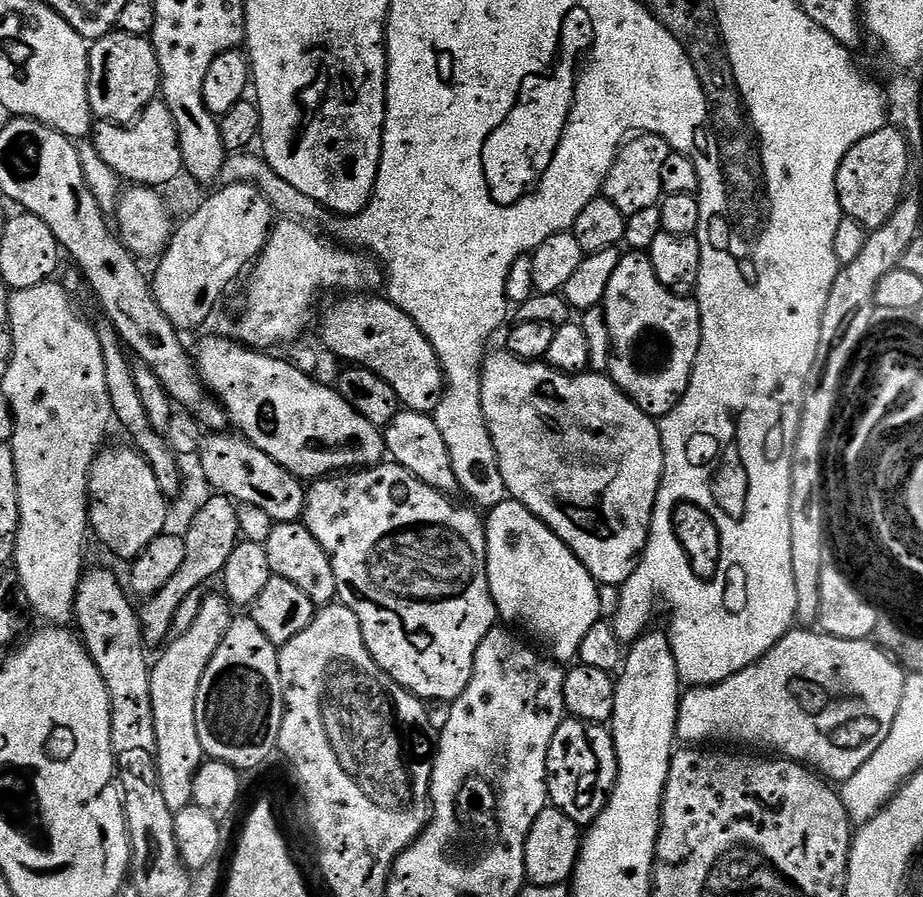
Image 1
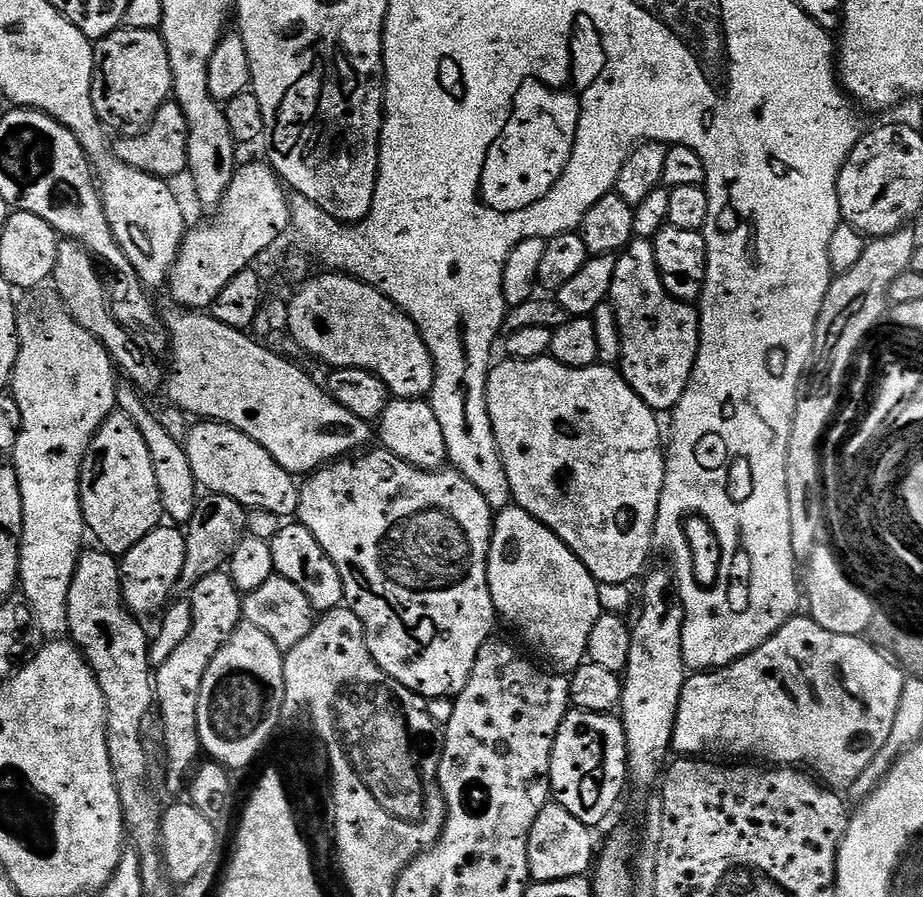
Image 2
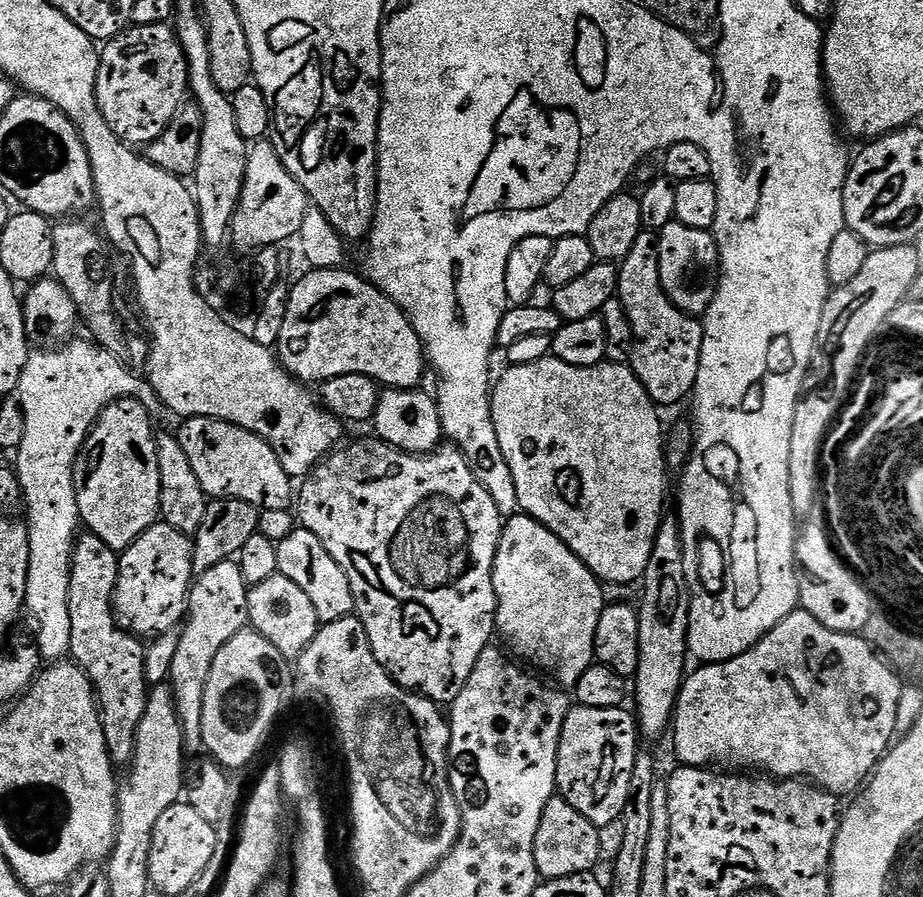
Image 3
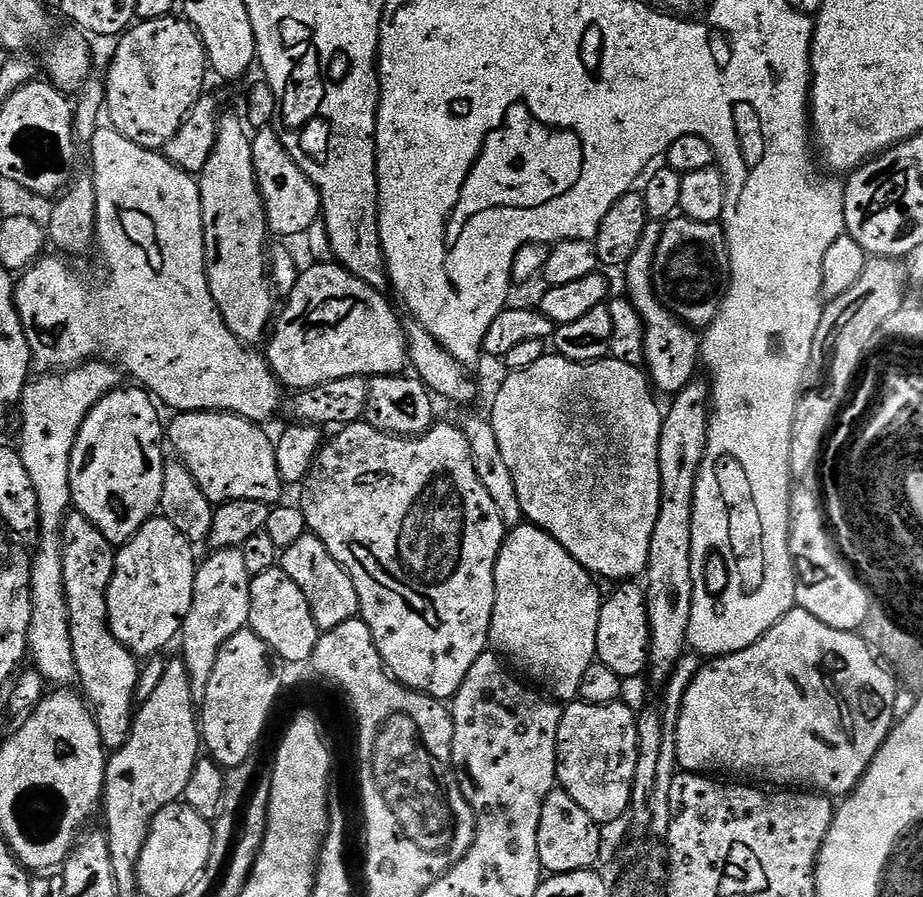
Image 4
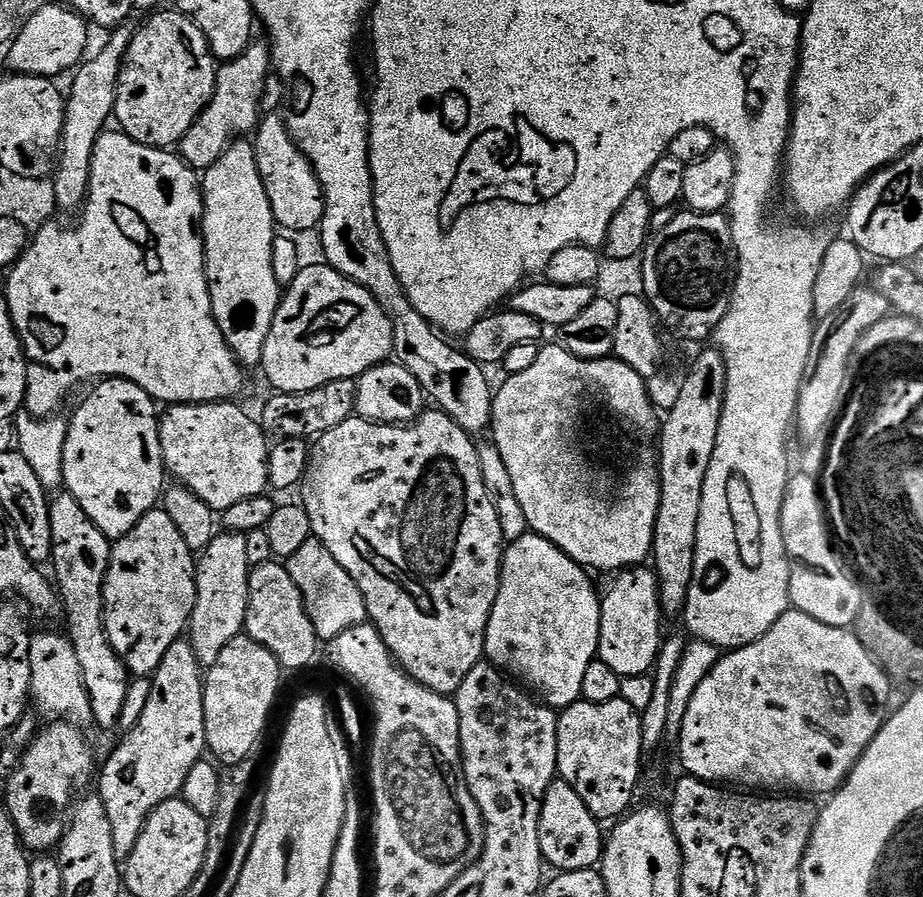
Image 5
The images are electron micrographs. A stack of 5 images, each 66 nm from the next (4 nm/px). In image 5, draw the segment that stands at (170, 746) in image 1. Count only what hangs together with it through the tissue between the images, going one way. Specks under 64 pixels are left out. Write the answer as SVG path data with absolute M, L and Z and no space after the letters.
M221 531L199 553L196 560L196 601L192 619L186 629L192 641L194 654L201 666L218 662L218 654L234 637L244 632L248 613L248 573L250 562L246 558L246 535L243 532Z

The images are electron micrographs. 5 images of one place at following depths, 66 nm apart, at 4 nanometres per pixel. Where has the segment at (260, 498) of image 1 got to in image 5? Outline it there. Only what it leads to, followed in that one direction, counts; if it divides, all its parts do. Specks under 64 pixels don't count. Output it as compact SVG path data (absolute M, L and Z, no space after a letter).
M221 402L219 404L173 404L167 409L168 413L160 416L160 441L162 442L162 454L164 455L164 467L170 473L173 481L179 482L183 487L189 488L194 494L198 494L198 498L202 498L202 502L206 502L206 506L210 506L213 512L222 514L230 506L234 506L234 502L242 502L243 500L253 500L256 496L263 496L269 491L268 482L268 458L270 455L270 440L266 435L265 429L259 423L256 424L239 408L236 402Z

